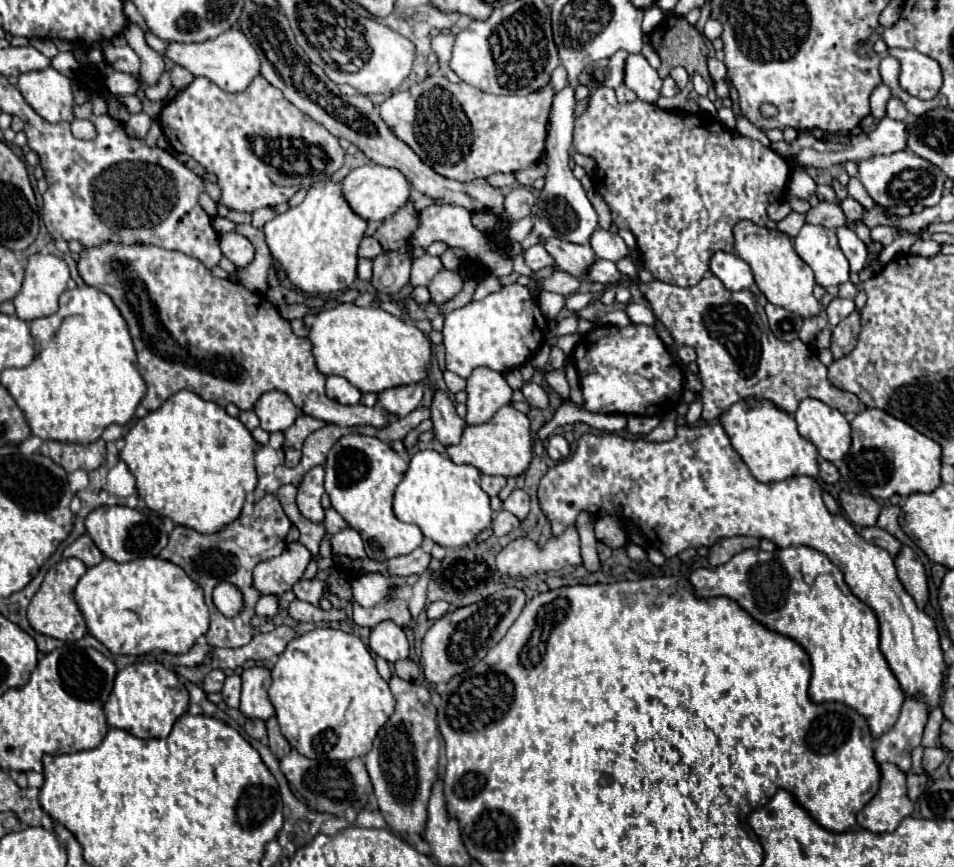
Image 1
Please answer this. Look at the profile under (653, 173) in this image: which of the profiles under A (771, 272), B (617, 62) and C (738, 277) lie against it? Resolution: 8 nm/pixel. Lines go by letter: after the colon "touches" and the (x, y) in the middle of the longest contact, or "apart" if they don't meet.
A: touches (740, 221)
B: touches (603, 85)
C: touches (713, 254)

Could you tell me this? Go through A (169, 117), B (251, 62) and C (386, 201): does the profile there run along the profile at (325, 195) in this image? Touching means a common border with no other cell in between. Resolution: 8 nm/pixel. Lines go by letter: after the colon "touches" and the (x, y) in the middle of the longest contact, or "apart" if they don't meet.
A: touches (317, 182)
B: apart
C: touches (349, 205)

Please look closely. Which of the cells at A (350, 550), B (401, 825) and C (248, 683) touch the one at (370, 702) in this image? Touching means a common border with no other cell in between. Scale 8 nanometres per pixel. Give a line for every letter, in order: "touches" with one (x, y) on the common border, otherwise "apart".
A: apart
B: touches (387, 718)
C: touches (267, 692)

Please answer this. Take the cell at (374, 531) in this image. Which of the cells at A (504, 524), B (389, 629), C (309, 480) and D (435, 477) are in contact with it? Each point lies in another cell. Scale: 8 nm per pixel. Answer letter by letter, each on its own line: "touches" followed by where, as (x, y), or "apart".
A: apart
B: apart
C: touches (324, 479)
D: touches (392, 503)

